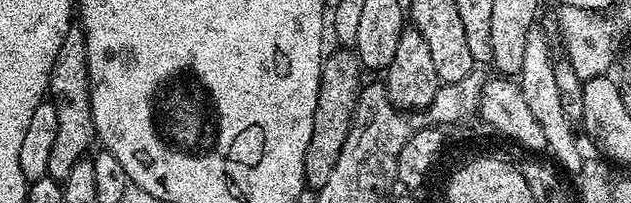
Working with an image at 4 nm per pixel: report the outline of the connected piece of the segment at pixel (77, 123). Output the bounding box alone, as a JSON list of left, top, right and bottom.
[47,26,96,182]

